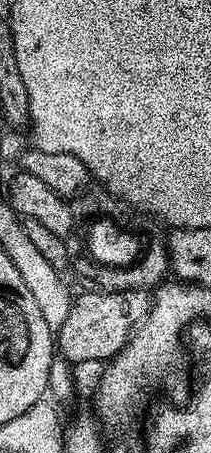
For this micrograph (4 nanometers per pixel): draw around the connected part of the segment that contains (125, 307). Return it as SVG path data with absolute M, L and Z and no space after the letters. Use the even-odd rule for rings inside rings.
M90 290L73 299L64 324L56 332L56 350L66 362L96 360L107 363L126 347L139 322L150 310L151 295L145 290L129 290L123 294L106 294L103 290Z

